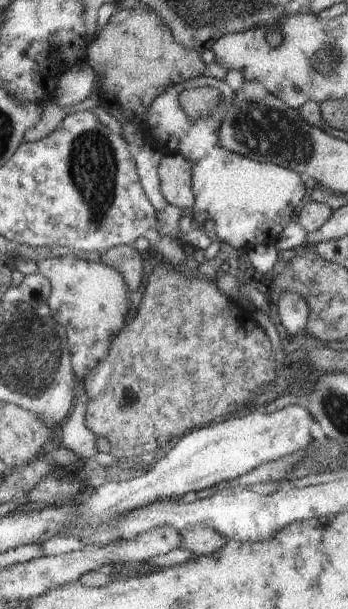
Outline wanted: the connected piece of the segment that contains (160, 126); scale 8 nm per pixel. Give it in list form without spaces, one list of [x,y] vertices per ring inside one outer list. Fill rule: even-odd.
[[[207,74],[182,81],[153,100],[148,120],[141,128],[151,135],[151,139],[156,139],[164,146],[170,146],[169,142],[173,139],[177,144],[177,151],[192,161],[192,190],[196,197],[192,217],[194,223],[200,226],[212,220],[215,222],[212,231],[214,238],[228,243],[236,250],[252,251],[256,245],[275,245],[286,226],[292,222],[298,204],[302,204],[309,192],[304,184],[303,174],[276,163],[250,160],[246,156],[240,156],[238,152],[234,154],[220,146],[220,127],[226,120],[228,108],[234,98],[236,91],[226,81]],[[200,87],[220,90],[222,102],[212,114],[200,120],[192,120],[182,110],[178,95],[184,90]]]

